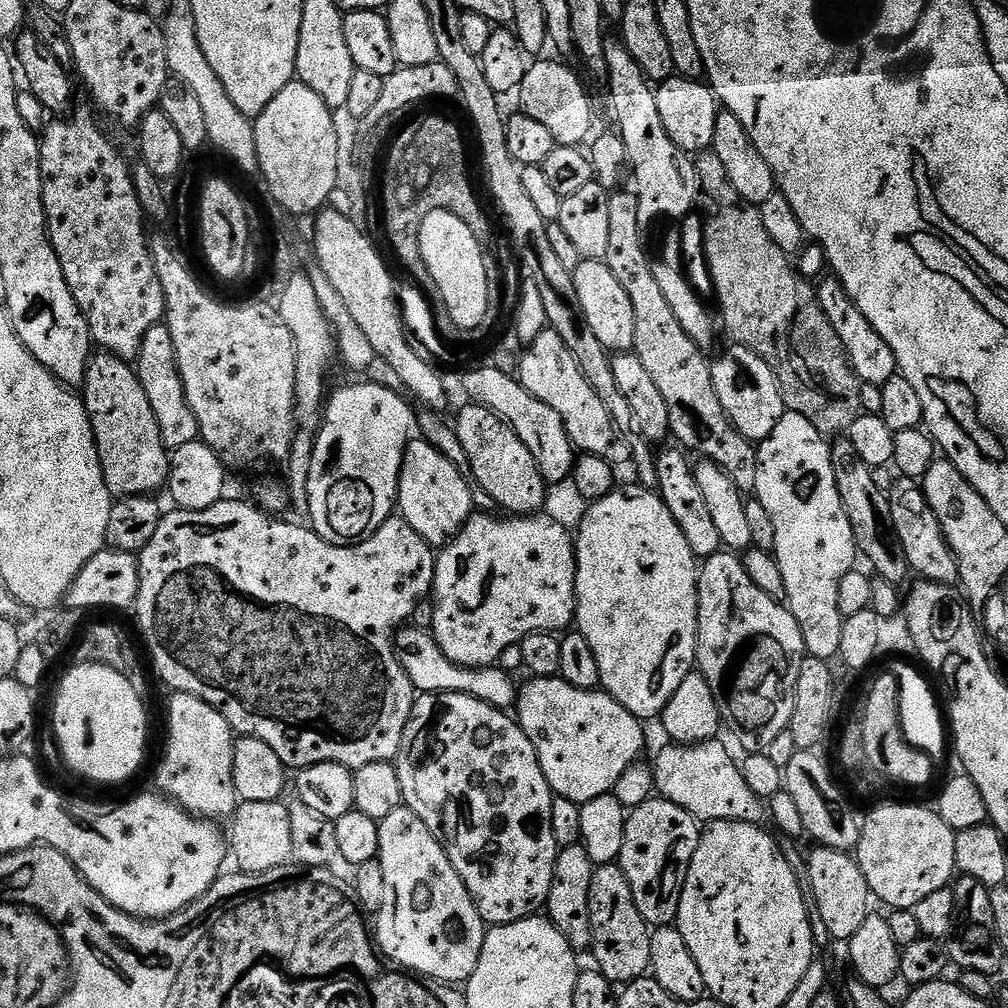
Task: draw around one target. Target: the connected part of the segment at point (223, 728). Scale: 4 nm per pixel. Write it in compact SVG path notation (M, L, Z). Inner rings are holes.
M185 692L175 693L168 704L168 745L164 748L164 761L156 772L156 784L167 799L177 803L186 812L197 818L211 818L223 821L223 816L231 817L238 805L234 786L234 746L236 740L231 726L202 698Z

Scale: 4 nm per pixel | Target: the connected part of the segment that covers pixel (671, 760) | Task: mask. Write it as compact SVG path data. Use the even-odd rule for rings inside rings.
M721 739L708 740L702 744L669 743L657 754L652 764L652 773L656 779L656 792L671 804L686 810L702 824L716 823L722 820L742 821L745 824L761 825L767 817L767 807L762 799L754 794L741 774L739 763L732 758Z

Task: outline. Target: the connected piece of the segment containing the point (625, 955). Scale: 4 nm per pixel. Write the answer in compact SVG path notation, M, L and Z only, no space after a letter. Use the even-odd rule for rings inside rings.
M619 863L601 864L593 867L590 878L590 930L592 931L592 946L590 956L593 956L595 967L614 986L623 986L632 980L638 980L651 969L650 925L638 914L638 906L634 902L634 894L630 890L630 882L626 882L626 874L620 869Z

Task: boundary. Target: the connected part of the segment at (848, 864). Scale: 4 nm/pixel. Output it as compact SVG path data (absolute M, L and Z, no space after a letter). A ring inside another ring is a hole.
M823 846L813 849L806 857L806 863L810 874L810 886L814 886L814 902L818 902L818 914L822 914L822 922L826 922L826 930L833 941L847 942L854 934L858 934L862 922L866 922L870 915L868 883L855 855Z

